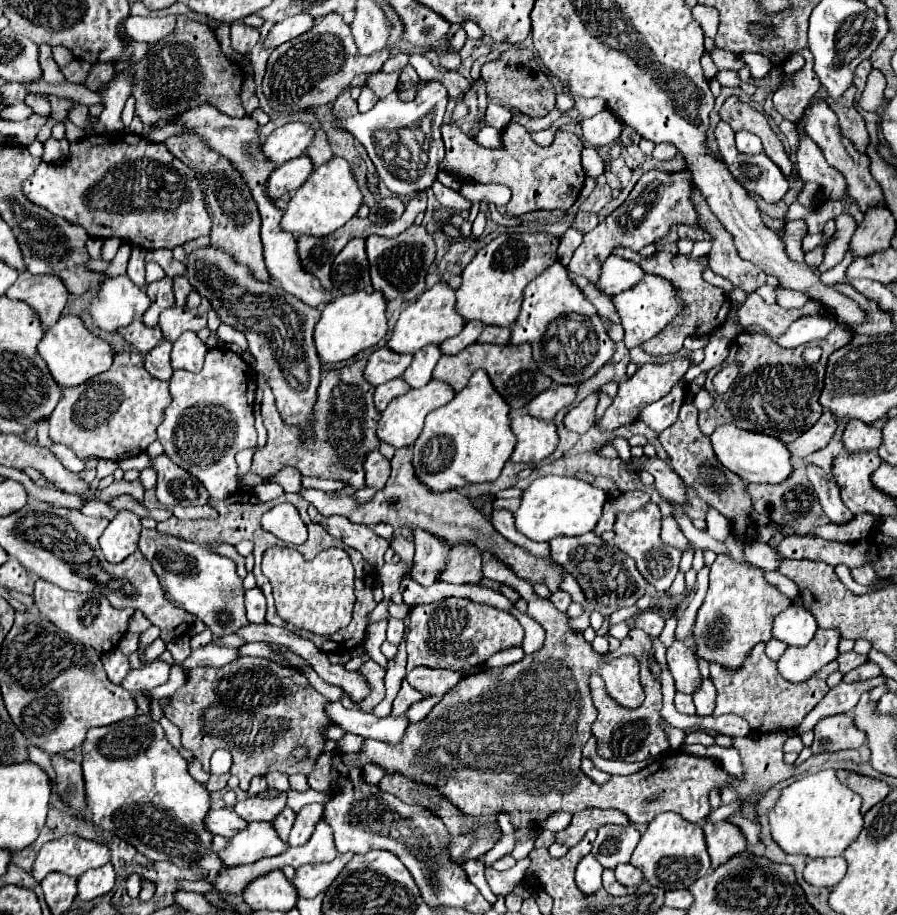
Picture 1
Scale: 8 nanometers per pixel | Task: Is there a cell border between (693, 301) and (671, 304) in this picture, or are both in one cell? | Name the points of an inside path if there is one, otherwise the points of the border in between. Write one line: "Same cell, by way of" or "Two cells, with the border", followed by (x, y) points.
Two cells, with the border (662, 330), (680, 314), (684, 307), (684, 301), (679, 297), (678, 291), (672, 286), (671, 282), (663, 278)

